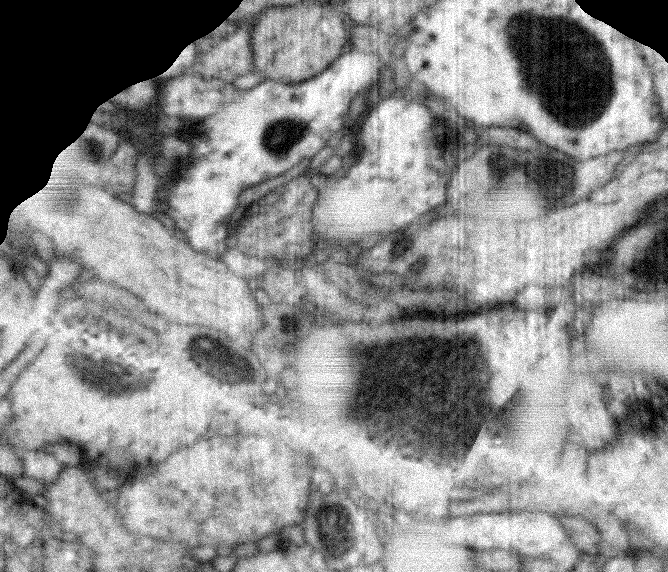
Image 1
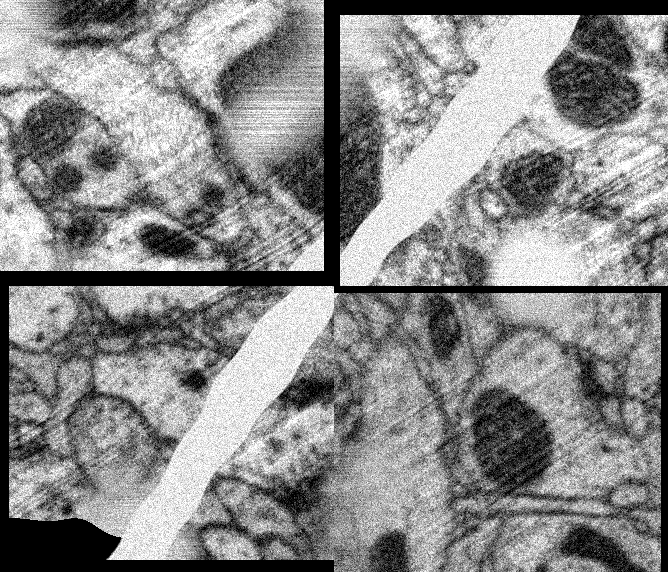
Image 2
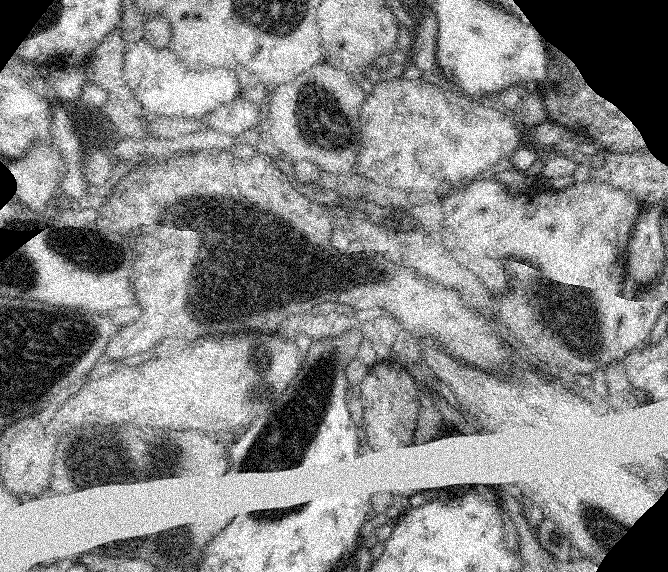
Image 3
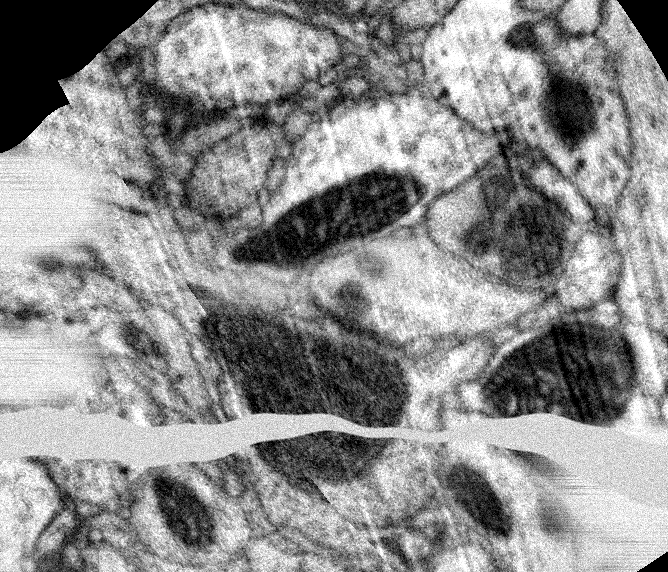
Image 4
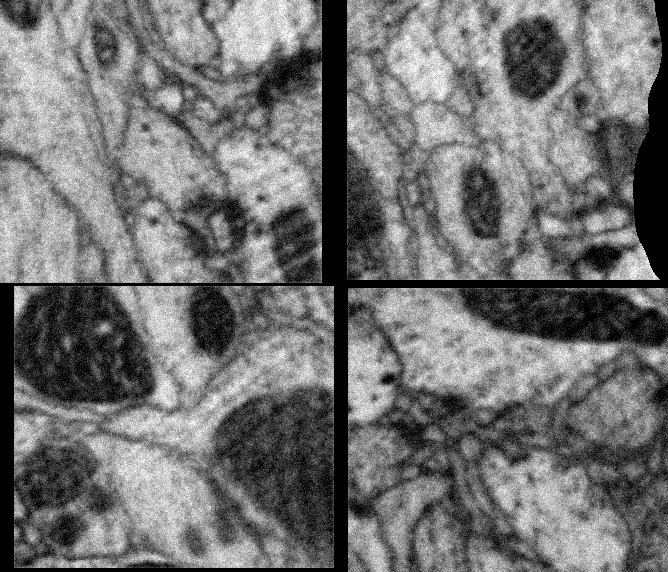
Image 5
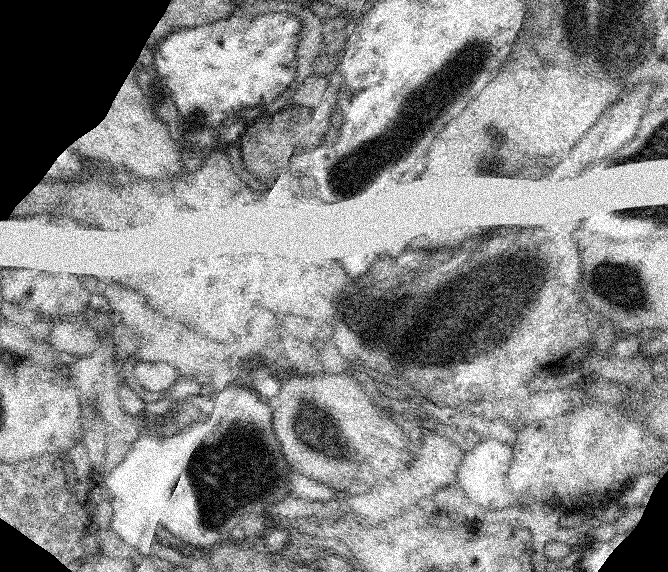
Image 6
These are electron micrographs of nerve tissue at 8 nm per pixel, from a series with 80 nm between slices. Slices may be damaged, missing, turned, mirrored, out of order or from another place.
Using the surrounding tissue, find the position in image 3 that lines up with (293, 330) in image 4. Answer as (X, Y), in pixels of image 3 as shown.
(299, 299)

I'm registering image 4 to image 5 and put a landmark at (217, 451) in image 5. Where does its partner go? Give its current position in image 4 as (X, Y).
(391, 369)

